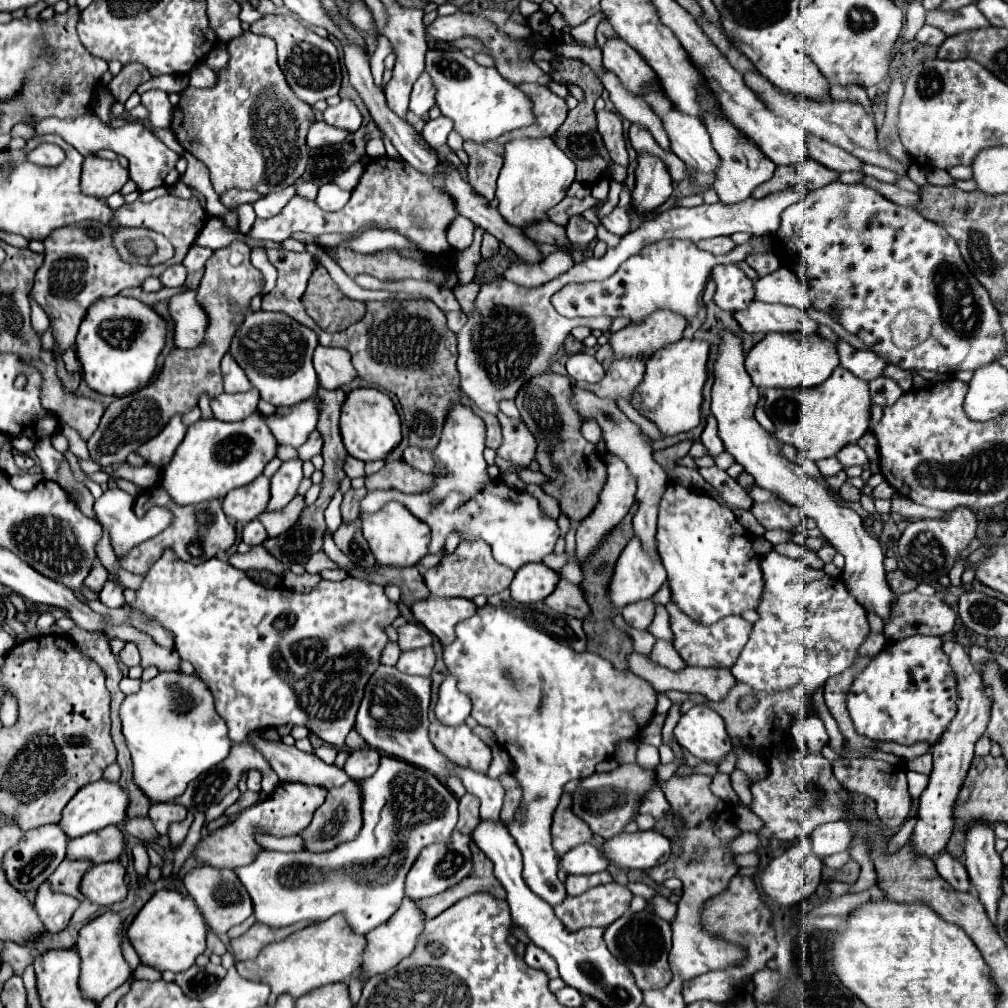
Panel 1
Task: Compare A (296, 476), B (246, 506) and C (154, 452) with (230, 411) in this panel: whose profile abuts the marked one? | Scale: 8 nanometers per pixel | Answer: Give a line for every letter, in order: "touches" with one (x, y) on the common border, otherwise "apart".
A: apart
B: apart
C: apart

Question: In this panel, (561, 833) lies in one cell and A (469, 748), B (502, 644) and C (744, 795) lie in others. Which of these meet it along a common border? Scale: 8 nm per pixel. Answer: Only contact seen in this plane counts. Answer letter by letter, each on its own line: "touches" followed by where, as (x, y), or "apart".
A: apart
B: touches (550, 828)
C: apart

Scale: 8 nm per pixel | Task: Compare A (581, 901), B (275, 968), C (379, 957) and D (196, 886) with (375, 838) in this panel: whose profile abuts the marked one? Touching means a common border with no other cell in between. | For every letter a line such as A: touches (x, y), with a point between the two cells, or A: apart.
A: apart
B: touches (346, 921)
C: touches (387, 919)
D: touches (246, 891)

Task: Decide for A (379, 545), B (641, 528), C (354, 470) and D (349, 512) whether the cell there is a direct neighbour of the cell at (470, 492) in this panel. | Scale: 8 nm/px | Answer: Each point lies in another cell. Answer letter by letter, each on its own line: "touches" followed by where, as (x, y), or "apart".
A: touches (410, 513)
B: apart
C: apart
D: touches (362, 499)

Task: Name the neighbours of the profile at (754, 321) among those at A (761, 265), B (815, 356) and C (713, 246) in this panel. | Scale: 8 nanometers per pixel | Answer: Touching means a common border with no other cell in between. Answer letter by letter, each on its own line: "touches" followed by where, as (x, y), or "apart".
A: apart
B: touches (791, 332)
C: apart

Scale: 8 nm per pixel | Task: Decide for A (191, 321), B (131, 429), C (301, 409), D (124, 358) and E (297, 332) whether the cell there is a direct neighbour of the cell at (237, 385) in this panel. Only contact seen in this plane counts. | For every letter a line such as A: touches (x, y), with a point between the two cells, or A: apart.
A: apart
B: touches (221, 372)
C: apart
D: apart
E: touches (241, 368)

